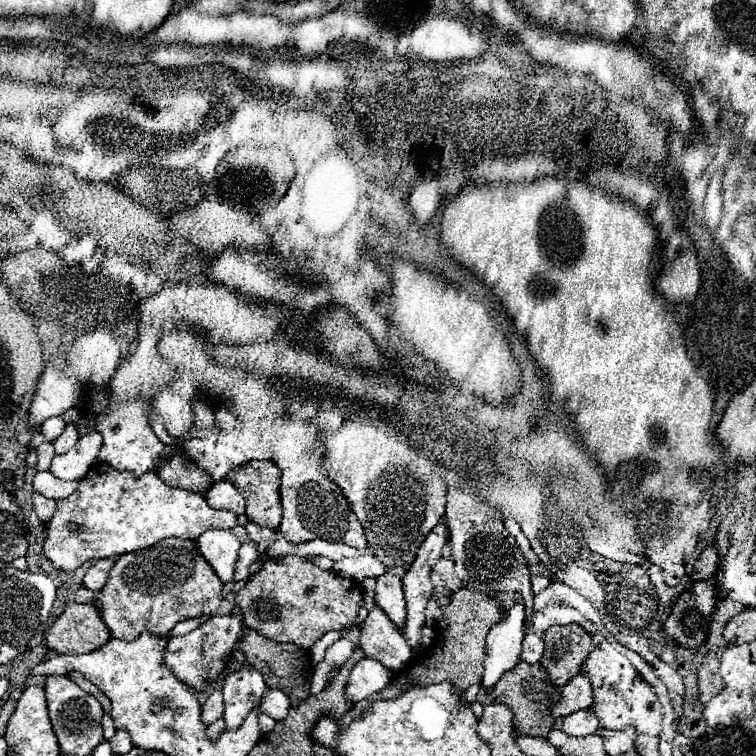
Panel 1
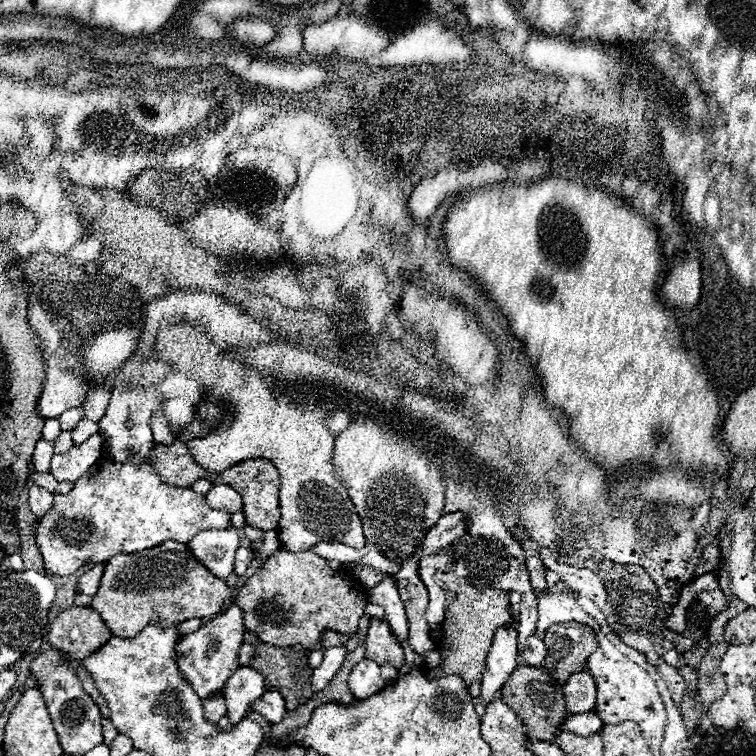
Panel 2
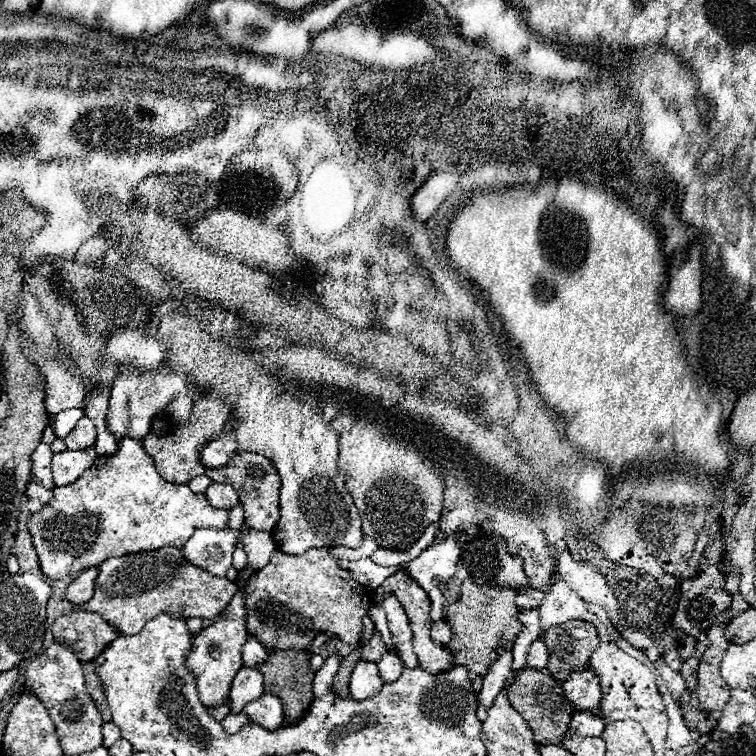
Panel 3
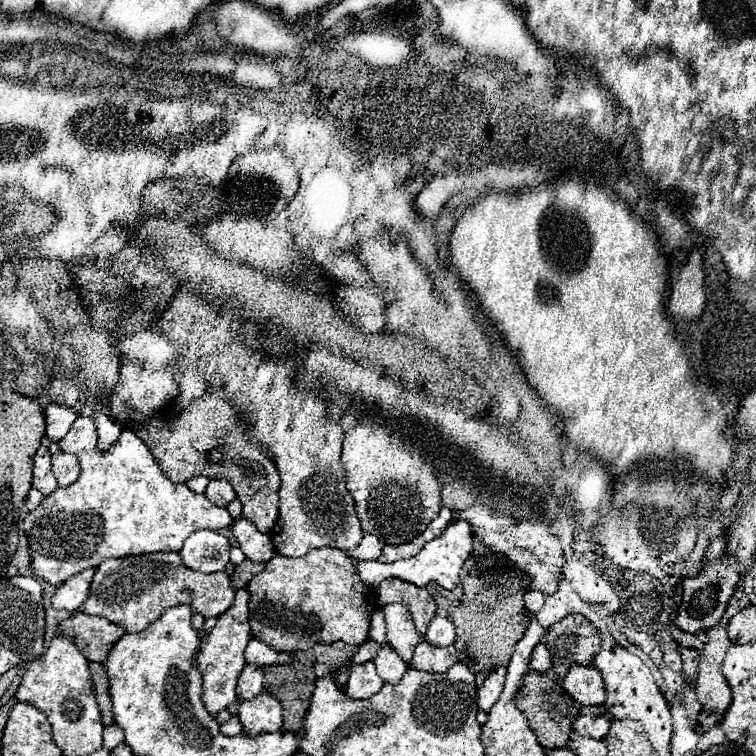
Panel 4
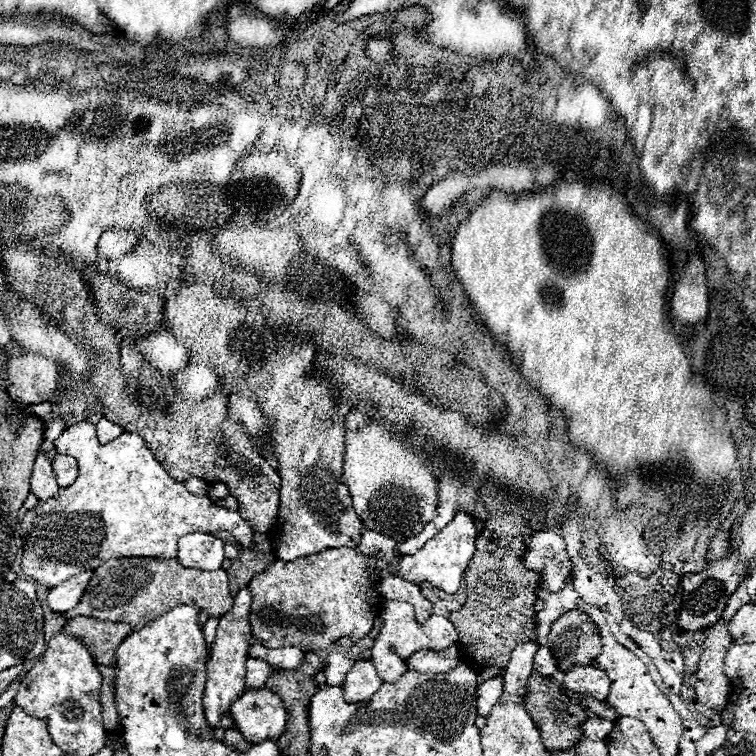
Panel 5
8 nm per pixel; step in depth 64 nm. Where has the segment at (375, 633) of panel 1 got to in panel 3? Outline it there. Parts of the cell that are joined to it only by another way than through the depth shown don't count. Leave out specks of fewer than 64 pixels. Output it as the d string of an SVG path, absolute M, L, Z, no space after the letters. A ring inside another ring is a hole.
M374 634L374 636L364 644L364 648L362 648L362 658L360 658L360 660L378 662L378 660L382 658L382 654L384 654L384 652L388 652L388 650L386 650L386 646L384 646L384 642L380 640L380 636L378 636L378 634Z

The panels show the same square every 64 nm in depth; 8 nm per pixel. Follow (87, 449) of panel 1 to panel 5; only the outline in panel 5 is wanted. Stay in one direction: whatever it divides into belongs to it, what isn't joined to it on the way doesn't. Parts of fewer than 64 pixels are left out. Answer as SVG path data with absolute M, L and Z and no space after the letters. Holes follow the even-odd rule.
M56 454L56 458L52 460L52 468L54 468L54 476L58 480L58 486L70 486L74 484L76 476L78 476L78 462L72 456L66 454Z

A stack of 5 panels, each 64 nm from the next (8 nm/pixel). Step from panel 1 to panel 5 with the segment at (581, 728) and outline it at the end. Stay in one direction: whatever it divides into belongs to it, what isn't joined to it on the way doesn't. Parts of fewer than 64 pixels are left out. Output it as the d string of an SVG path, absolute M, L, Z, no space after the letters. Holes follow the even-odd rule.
M598 716L588 718L582 724L582 734L584 734L584 738L590 738L590 740L606 740L612 730L614 730L614 722L598 718Z

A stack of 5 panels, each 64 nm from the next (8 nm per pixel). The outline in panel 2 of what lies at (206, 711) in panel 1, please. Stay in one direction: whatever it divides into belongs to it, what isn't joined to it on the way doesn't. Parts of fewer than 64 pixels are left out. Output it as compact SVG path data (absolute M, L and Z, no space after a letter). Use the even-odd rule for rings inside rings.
M214 696L210 700L204 702L204 710L206 710L206 718L210 722L218 722L222 716L226 716L226 704L222 696Z

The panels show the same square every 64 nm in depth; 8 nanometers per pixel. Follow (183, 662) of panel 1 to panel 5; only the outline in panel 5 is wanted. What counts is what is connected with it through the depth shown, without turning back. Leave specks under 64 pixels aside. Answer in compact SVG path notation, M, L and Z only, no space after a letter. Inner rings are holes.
M242 588L236 596L234 596L234 606L220 616L220 624L218 624L218 632L216 632L216 640L210 648L208 654L208 682L206 682L206 690L204 690L204 716L206 716L206 724L210 728L218 728L220 726L220 718L228 712L230 702L234 698L238 698L244 690L244 676L246 676L246 656L248 656L248 646L252 640L252 632L250 632L250 604L252 604L252 594L248 588Z

